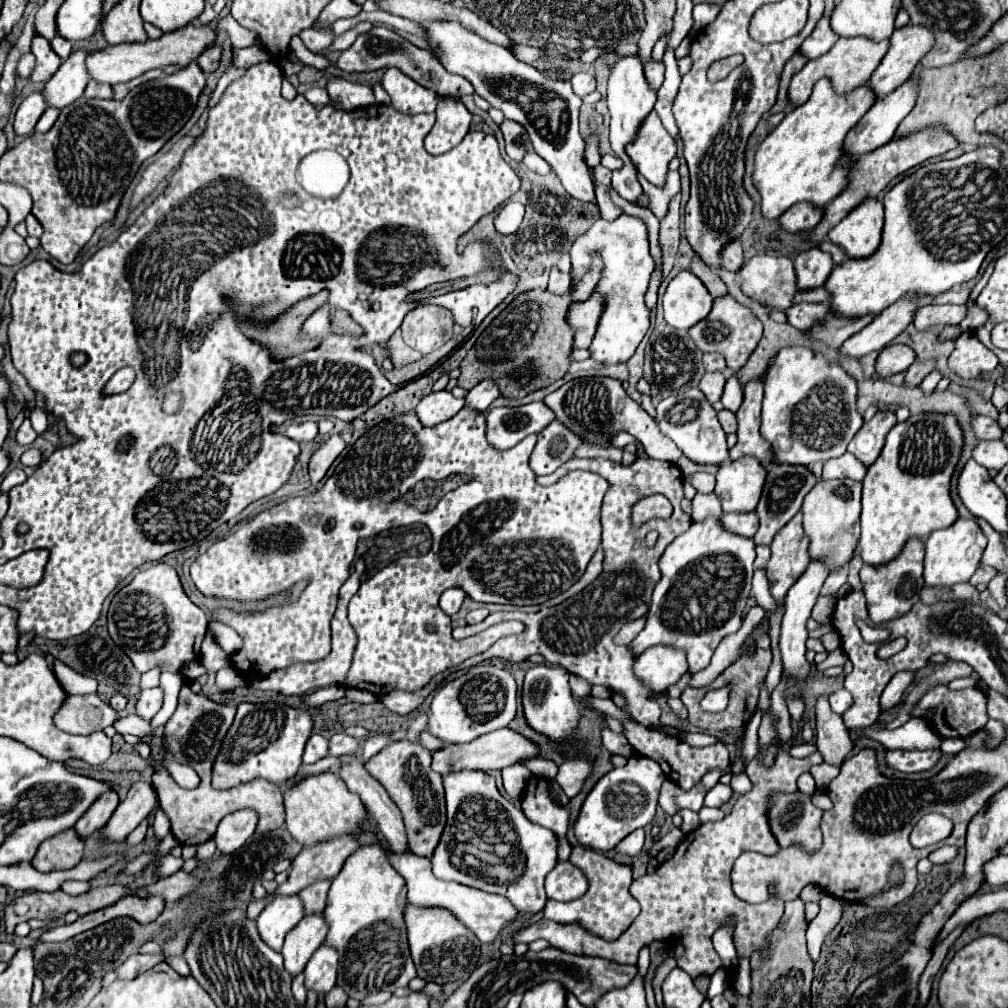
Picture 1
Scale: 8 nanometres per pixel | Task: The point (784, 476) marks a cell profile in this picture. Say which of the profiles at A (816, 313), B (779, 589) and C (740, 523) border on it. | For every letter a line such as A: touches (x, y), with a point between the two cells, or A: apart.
A: apart
B: touches (783, 526)
C: touches (759, 523)

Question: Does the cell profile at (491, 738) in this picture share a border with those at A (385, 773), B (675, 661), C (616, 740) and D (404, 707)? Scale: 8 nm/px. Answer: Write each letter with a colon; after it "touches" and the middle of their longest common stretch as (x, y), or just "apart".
A: touches (433, 769)
B: apart
C: apart
D: apart

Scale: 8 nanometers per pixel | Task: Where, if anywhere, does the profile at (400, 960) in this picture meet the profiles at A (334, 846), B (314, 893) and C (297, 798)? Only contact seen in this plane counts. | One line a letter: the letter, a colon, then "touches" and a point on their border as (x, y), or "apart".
A: touches (344, 862)
B: touches (327, 895)
C: touches (368, 843)

